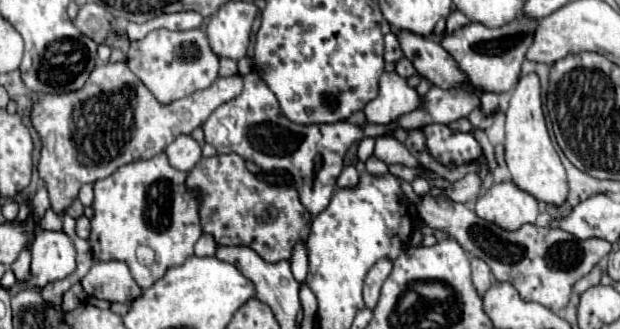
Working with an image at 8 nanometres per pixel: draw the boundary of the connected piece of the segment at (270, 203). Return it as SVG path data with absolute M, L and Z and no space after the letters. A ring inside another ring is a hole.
M218 153L202 157L200 163L188 171L188 191L198 191L198 211L202 233L212 235L216 245L252 247L264 261L290 261L296 243L306 243L310 233L312 213L304 209L292 185L270 183L258 179L246 169L246 163L236 153ZM262 205L262 207L256 207ZM274 207L278 211L266 211Z

